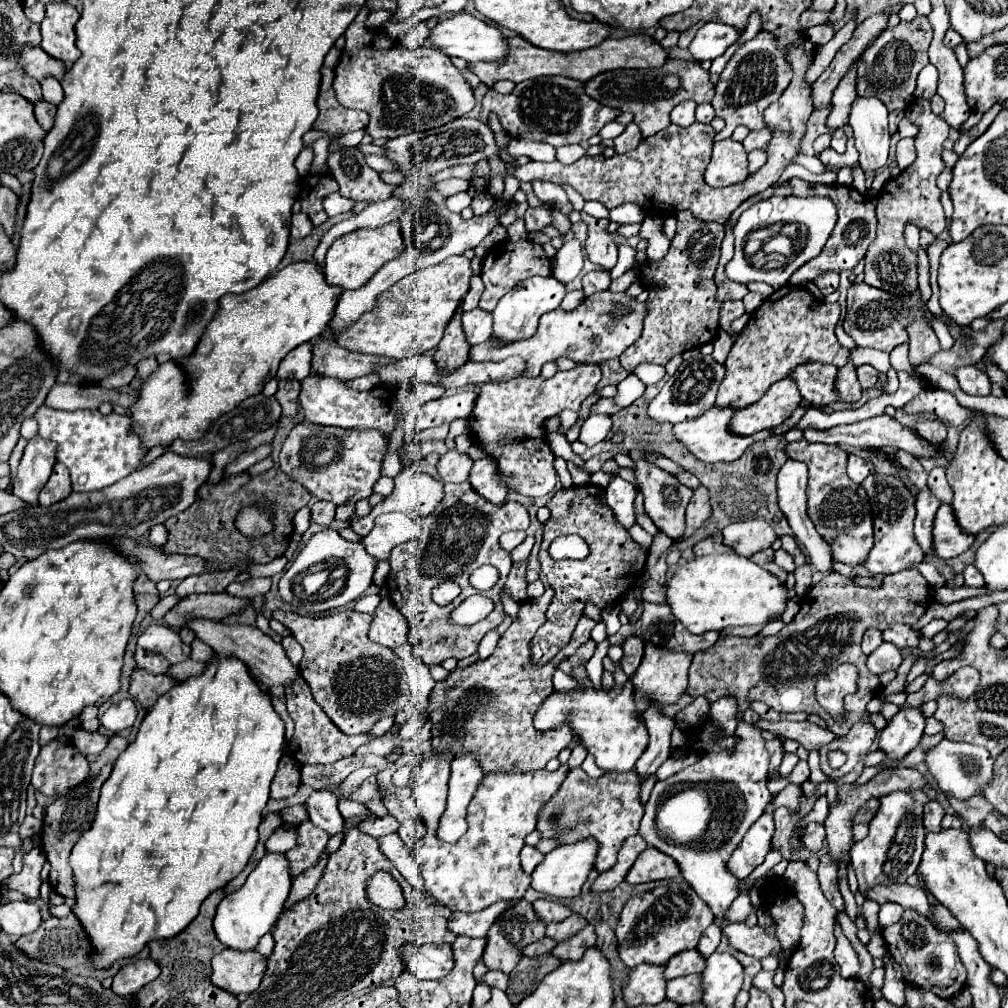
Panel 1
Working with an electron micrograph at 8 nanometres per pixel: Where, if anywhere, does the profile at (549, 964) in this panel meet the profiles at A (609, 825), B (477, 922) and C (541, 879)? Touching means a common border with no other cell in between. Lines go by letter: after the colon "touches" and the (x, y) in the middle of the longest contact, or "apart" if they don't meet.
A: apart
B: apart
C: apart

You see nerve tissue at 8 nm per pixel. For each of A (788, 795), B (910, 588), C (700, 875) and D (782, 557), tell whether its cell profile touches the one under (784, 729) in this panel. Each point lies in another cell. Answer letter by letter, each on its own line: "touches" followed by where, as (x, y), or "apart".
A: apart
B: touches (832, 731)
C: touches (757, 727)
D: apart

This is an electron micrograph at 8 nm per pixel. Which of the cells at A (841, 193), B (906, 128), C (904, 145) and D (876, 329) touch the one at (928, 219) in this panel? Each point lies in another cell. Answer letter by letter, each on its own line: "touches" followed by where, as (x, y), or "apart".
A: touches (875, 230)
B: touches (913, 123)
C: touches (915, 156)
D: touches (888, 291)

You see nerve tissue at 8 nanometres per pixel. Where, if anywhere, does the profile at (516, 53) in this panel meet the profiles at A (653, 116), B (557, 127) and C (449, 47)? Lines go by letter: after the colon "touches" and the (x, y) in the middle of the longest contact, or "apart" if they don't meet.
A: touches (626, 68)
B: touches (552, 75)
C: touches (496, 60)

